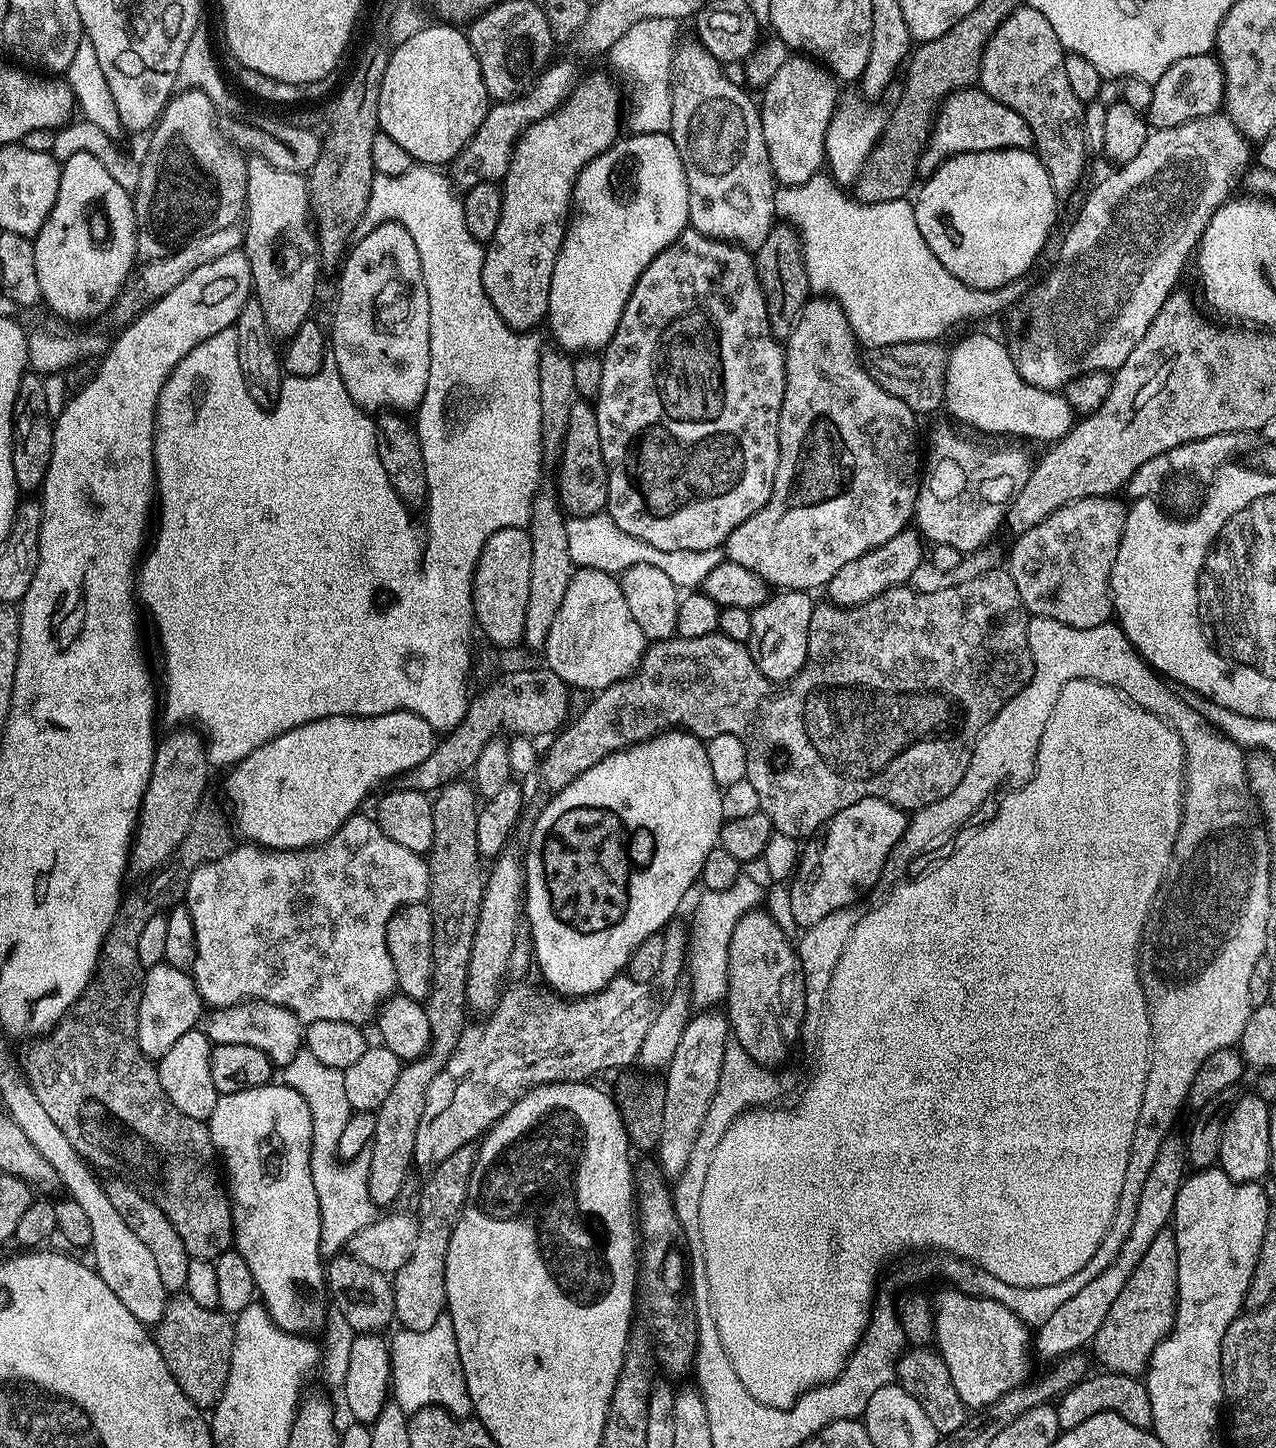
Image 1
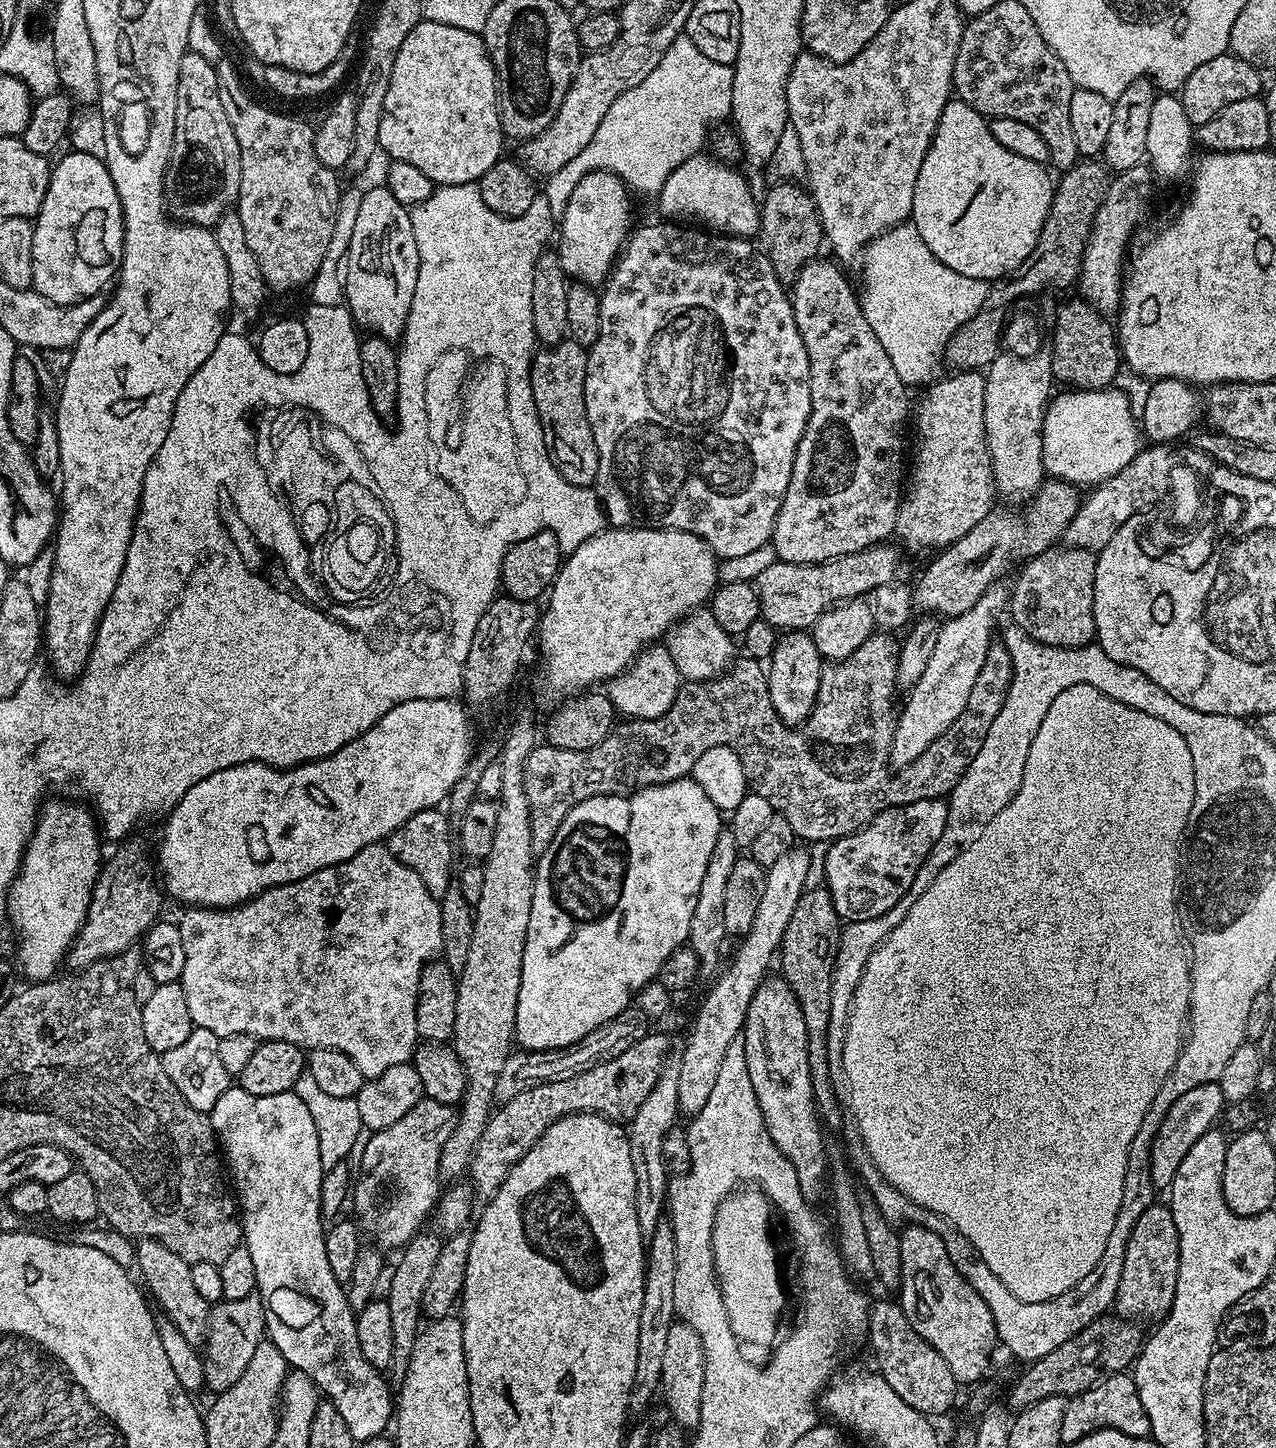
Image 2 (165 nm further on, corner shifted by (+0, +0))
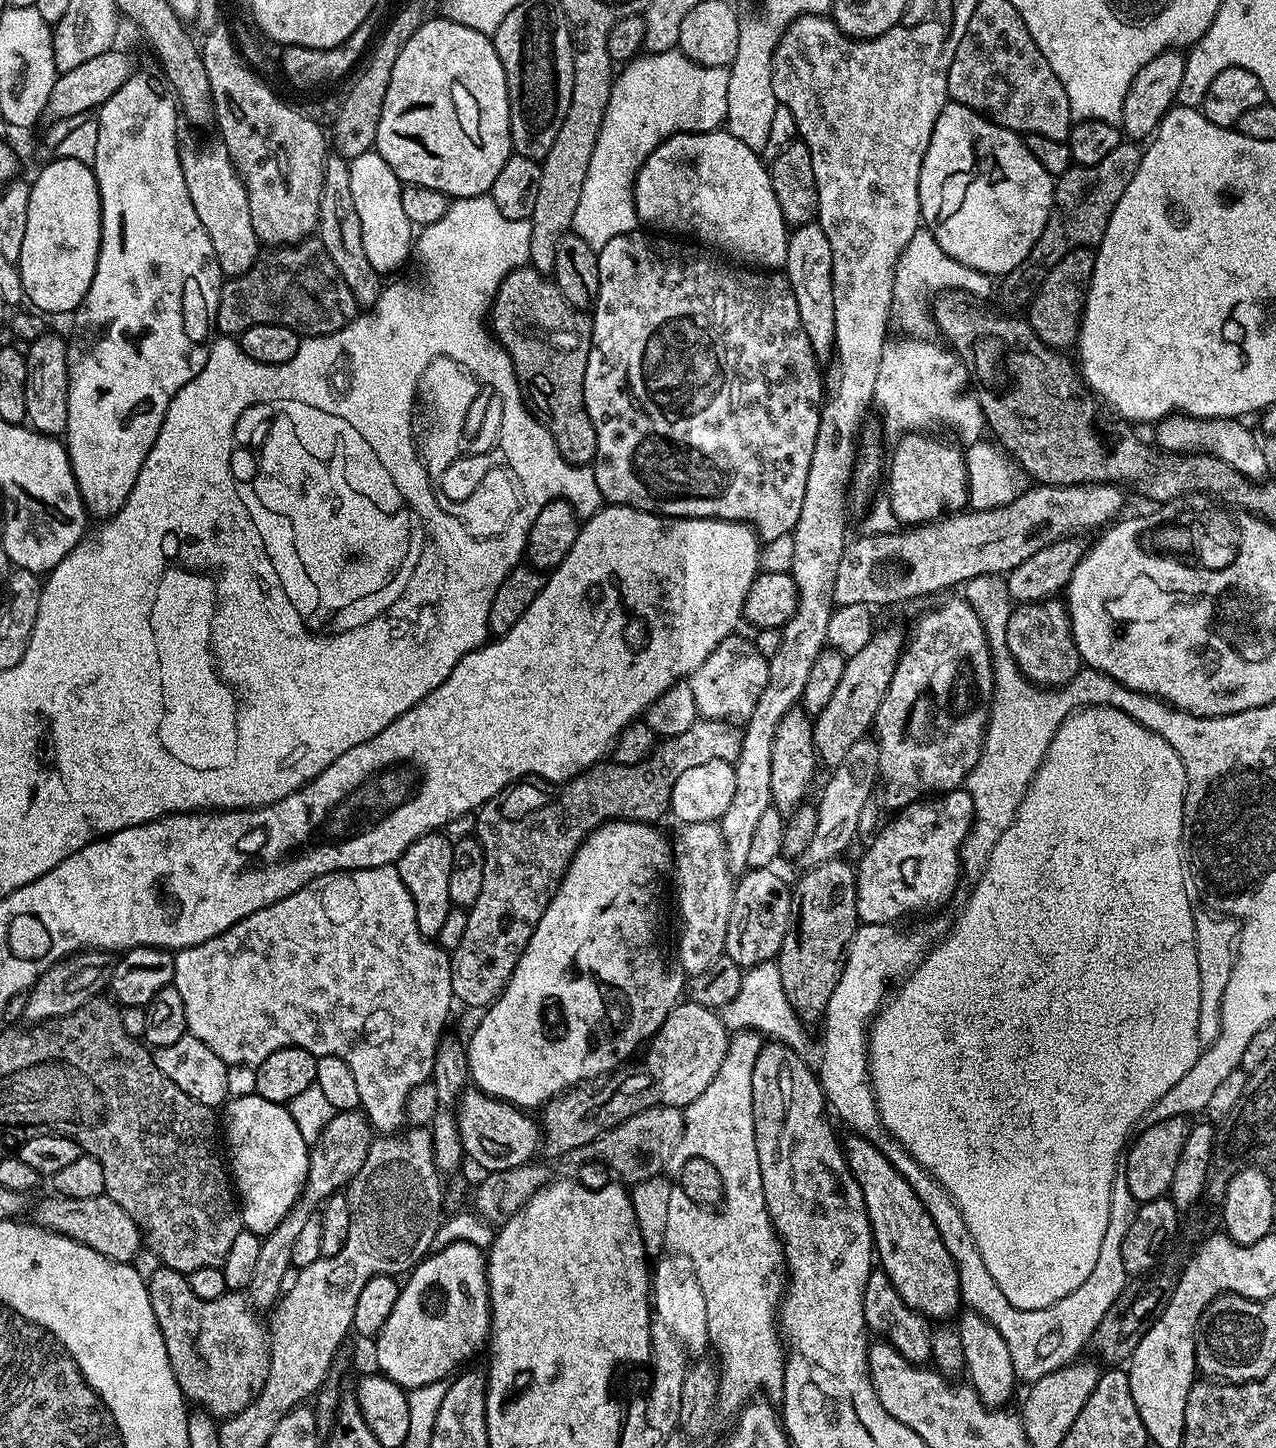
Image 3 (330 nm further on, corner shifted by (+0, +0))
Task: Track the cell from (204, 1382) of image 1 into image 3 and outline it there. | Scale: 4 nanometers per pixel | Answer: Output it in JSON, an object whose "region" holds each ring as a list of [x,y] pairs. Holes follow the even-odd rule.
{"region":[[[357,1110],[337,1112],[322,1130],[318,1142],[311,1145],[306,1182],[296,1200],[296,1205],[288,1211],[286,1218],[282,1218],[282,1222],[278,1222],[278,1226],[274,1226],[274,1230],[260,1241],[260,1253],[254,1269],[254,1278],[250,1278],[250,1286],[246,1290],[253,1309],[261,1310],[260,1308],[268,1307],[271,1309],[279,1301],[282,1289],[285,1287],[284,1275],[287,1274],[292,1264],[292,1247],[298,1234],[302,1234],[306,1222],[328,1197],[352,1183],[358,1170],[362,1168],[362,1162],[366,1162],[366,1154],[370,1150],[373,1139],[374,1129],[368,1123],[368,1117],[363,1111]]]}

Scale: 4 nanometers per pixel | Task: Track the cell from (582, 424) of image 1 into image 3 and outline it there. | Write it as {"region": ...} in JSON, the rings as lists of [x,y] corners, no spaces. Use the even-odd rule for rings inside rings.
{"region":[[[525,266],[514,269],[496,291],[490,331],[508,351],[527,403],[541,417],[549,416],[544,418],[562,458],[577,466],[591,465],[596,458],[596,435],[584,401],[586,358],[592,345],[591,315],[562,298],[558,286],[545,273]]]}

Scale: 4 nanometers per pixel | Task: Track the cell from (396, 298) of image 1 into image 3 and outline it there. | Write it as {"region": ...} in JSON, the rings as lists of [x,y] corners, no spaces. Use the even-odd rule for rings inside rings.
{"region":[[[374,150],[358,154],[348,169],[354,210],[358,210],[358,222],[362,222],[362,246],[366,246],[366,258],[370,258],[370,266],[374,266],[376,272],[387,274],[402,267],[414,248],[414,225],[402,211],[402,182]]]}

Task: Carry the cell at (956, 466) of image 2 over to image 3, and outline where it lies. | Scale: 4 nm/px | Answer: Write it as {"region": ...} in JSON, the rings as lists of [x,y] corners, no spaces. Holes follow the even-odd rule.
{"region":[[[905,433],[895,444],[897,444],[893,454],[891,452],[888,467],[886,470],[886,492],[888,488],[888,493],[886,493],[886,499],[891,505],[892,512],[895,514],[897,523],[904,526],[919,526],[924,523],[931,523],[933,520],[941,519],[944,515],[955,514],[961,510],[967,509],[969,507],[968,503],[968,470],[966,468],[966,462],[964,461],[965,453],[961,451],[955,443],[948,444],[938,438],[934,438],[932,434],[929,433]]]}

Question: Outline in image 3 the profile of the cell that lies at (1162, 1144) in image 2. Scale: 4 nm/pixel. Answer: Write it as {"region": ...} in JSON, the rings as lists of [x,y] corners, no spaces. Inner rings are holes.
{"region":[[[1175,1116],[1149,1128],[1140,1128],[1135,1133],[1122,1160],[1122,1184],[1124,1182],[1128,1187],[1127,1195],[1137,1205],[1167,1197],[1171,1193],[1174,1172],[1178,1170],[1178,1162],[1182,1158],[1182,1146],[1186,1146],[1191,1129],[1192,1124],[1185,1117]]]}

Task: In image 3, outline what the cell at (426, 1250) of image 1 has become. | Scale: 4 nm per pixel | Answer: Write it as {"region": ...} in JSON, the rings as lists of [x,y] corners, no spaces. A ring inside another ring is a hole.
{"region":[[[681,1002],[670,1010],[666,1022],[656,1031],[656,1035],[648,1041],[643,1053],[644,1065],[640,1072],[617,1071],[599,1082],[585,1082],[568,1089],[548,1101],[542,1109],[542,1152],[548,1156],[564,1156],[567,1152],[575,1153],[588,1144],[593,1144],[599,1136],[626,1122],[634,1114],[647,1108],[658,1108],[662,1104],[670,1104],[681,1110],[687,1108],[706,1086],[710,1086],[722,1060],[726,1057],[730,1030],[720,1020],[719,1011],[701,1004]]]}

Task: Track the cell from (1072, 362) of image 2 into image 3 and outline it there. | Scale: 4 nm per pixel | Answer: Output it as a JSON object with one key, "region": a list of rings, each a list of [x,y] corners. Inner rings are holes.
{"region":[[[1092,248],[1070,250],[1062,262],[1051,265],[1036,293],[1033,291],[1032,305],[1028,308],[1026,319],[1028,325],[1042,338],[1044,344],[1057,350],[1068,350],[1075,345],[1080,336],[1080,316],[1084,313],[1084,297],[1088,290],[1088,283],[1092,281],[1092,271],[1096,253]]]}

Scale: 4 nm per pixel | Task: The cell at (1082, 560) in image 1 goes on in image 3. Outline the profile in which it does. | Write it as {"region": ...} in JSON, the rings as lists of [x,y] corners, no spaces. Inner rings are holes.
{"region":[[[1060,598],[1013,607],[1006,622],[1006,646],[1022,675],[1037,686],[1069,684],[1082,667],[1068,609]]]}

